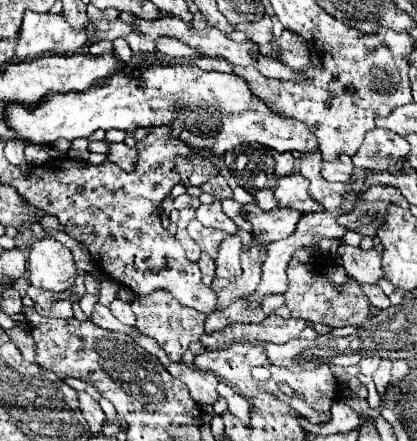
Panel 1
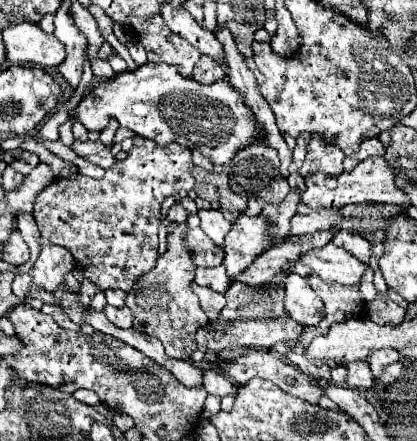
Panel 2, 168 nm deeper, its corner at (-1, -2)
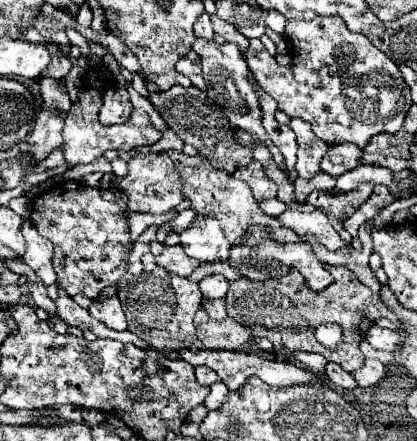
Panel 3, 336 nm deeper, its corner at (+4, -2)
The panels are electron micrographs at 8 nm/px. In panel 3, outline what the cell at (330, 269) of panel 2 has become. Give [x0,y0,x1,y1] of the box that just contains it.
[229,242,333,292]

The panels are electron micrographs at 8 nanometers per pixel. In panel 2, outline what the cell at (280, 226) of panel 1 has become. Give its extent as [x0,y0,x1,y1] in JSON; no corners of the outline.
[292,208,340,236]

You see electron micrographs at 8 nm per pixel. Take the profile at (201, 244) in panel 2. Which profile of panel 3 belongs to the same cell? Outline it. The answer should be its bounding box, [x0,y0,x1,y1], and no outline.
[155,246,199,276]

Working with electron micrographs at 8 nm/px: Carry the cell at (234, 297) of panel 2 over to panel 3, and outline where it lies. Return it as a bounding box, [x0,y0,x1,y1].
[227,266,395,372]

